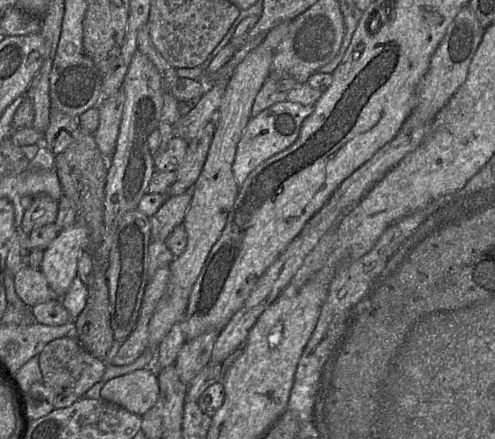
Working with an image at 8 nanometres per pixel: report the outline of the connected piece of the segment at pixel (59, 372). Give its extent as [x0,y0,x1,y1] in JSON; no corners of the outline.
[38,337,105,396]

